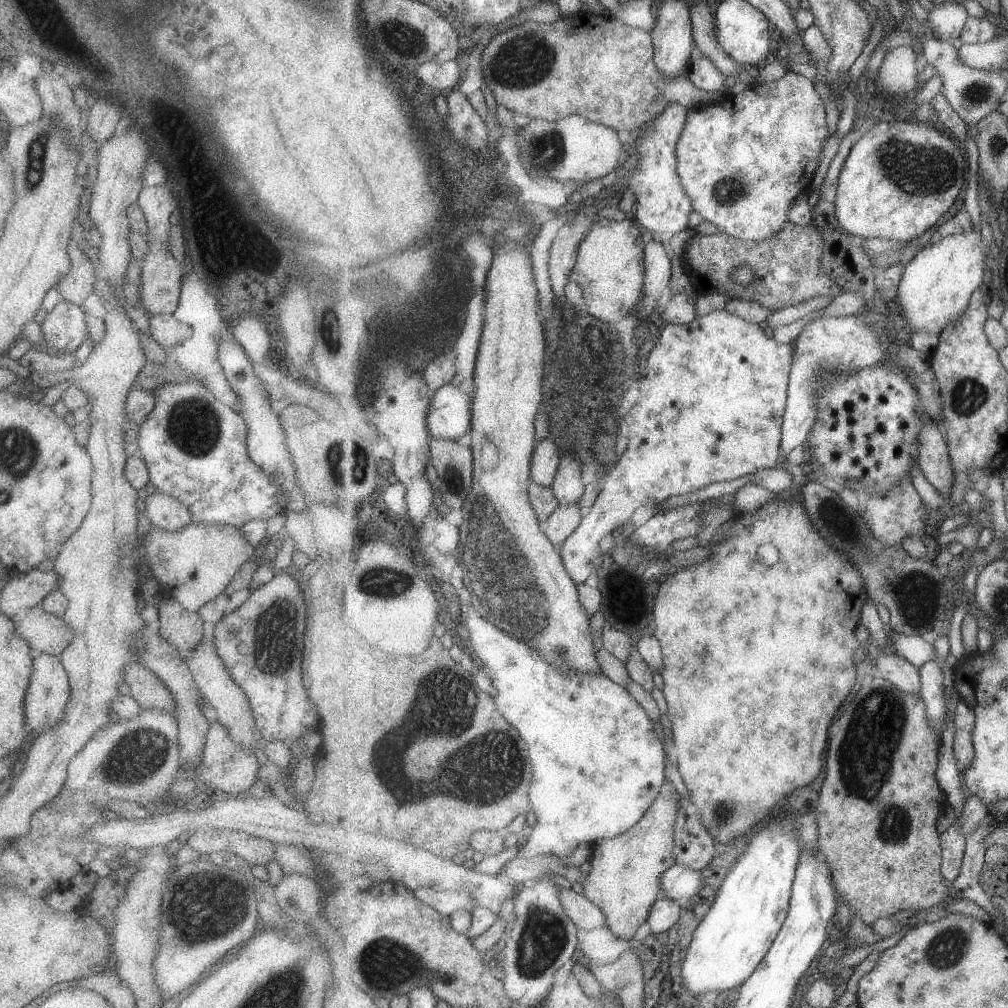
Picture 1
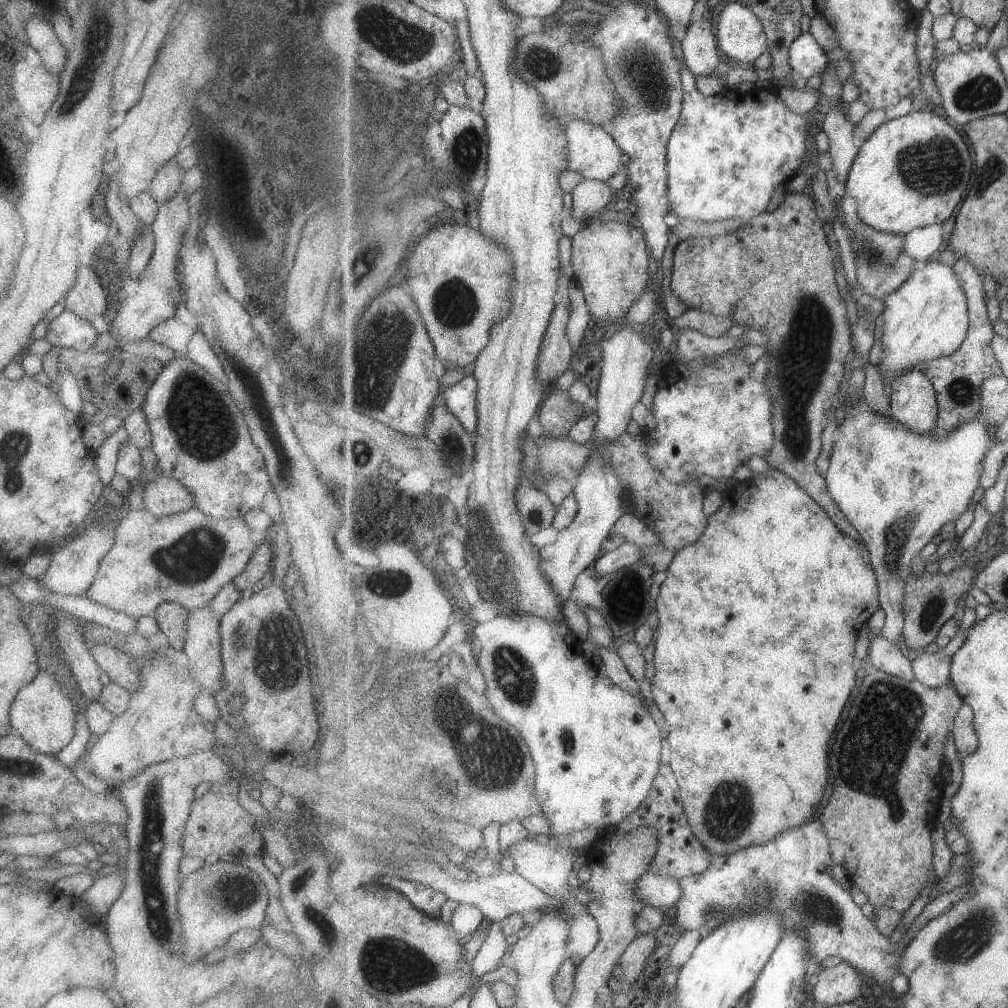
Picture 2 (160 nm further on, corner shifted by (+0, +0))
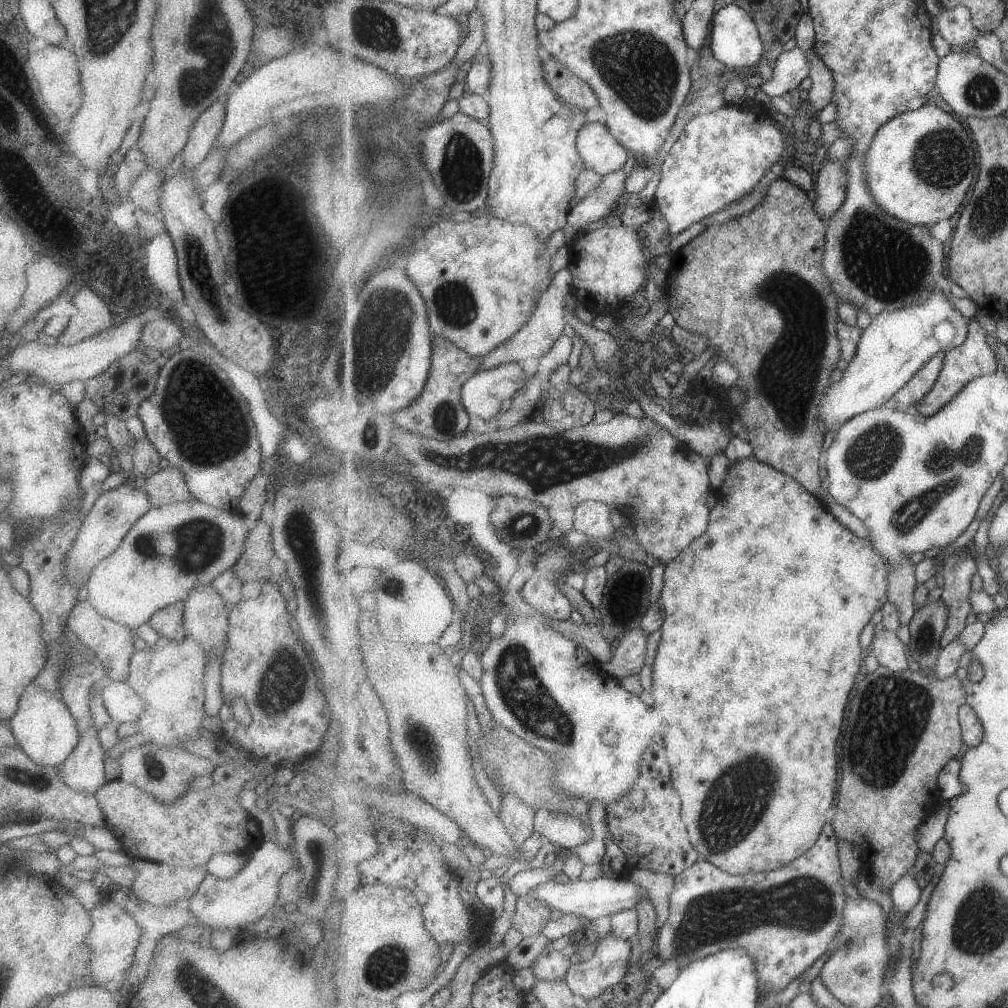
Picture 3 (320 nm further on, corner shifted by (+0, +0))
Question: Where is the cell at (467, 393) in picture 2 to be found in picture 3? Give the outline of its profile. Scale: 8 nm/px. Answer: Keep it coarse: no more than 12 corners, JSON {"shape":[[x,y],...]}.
{"shape":[[517,361],[462,386],[472,418],[496,420],[531,378]]}

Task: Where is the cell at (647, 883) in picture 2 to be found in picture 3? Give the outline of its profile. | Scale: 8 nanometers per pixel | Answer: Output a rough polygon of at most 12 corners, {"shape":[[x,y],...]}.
{"shape":[[626,878],[529,890],[552,910],[589,919],[636,908],[649,892]]}

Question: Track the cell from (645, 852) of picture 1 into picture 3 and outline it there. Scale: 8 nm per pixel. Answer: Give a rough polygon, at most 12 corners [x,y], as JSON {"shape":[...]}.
{"shape":[[611,932],[592,958],[569,966],[581,1002],[623,980],[631,944]]}

